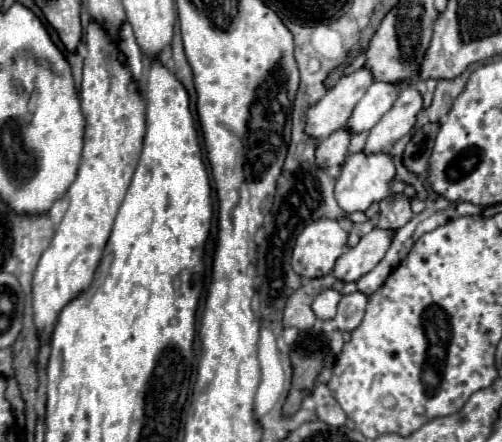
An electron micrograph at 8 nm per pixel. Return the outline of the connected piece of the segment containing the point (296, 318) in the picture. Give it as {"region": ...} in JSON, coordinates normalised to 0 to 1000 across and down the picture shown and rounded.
{"region":[[[647,629],[608,633],[604,647],[592,661],[584,661],[584,670],[576,670],[572,679],[572,701],[564,706],[564,738],[592,742],[592,747],[616,747],[631,724],[620,701],[620,683],[643,656],[651,656]]]}

